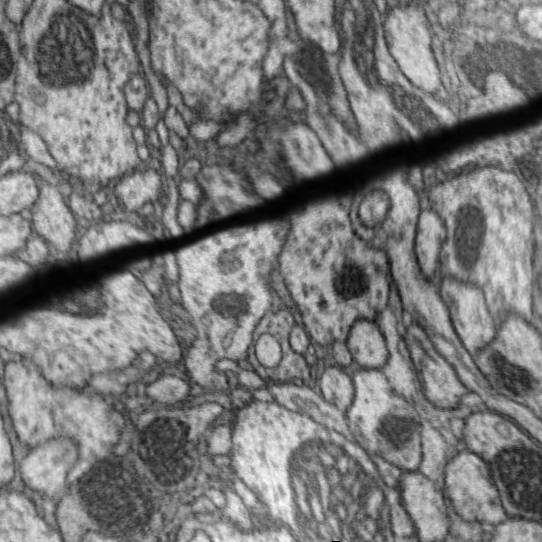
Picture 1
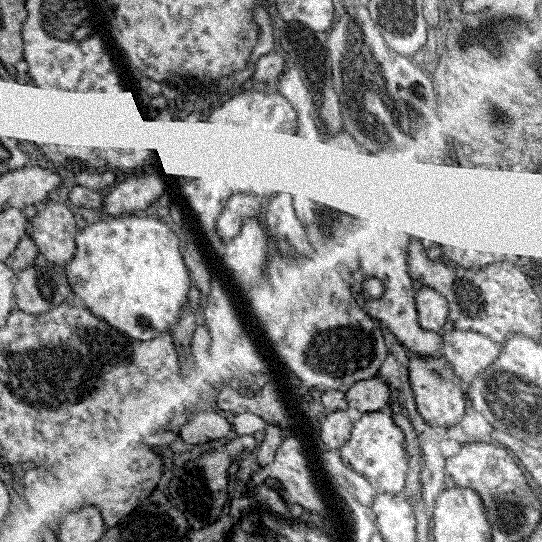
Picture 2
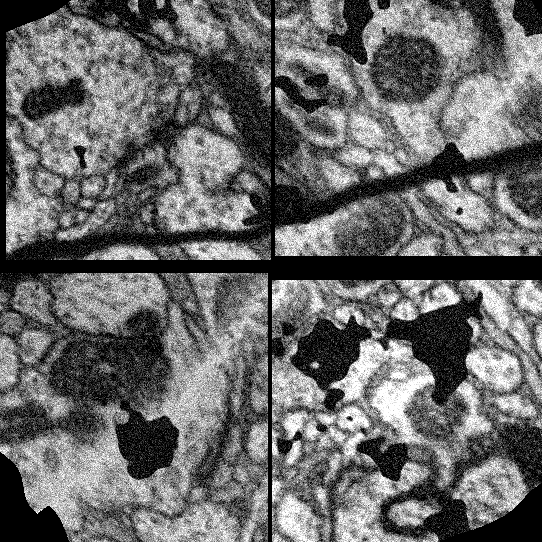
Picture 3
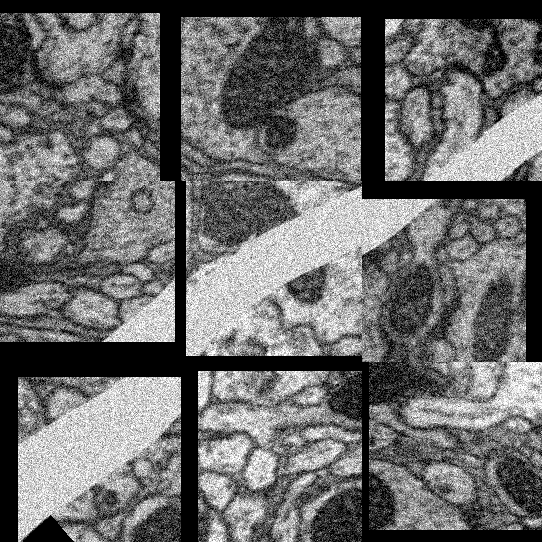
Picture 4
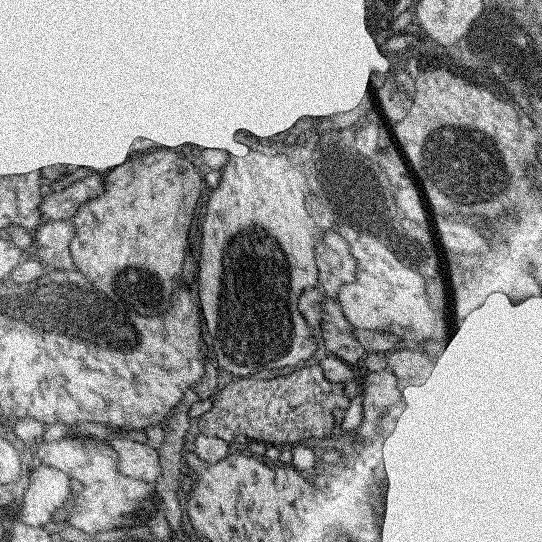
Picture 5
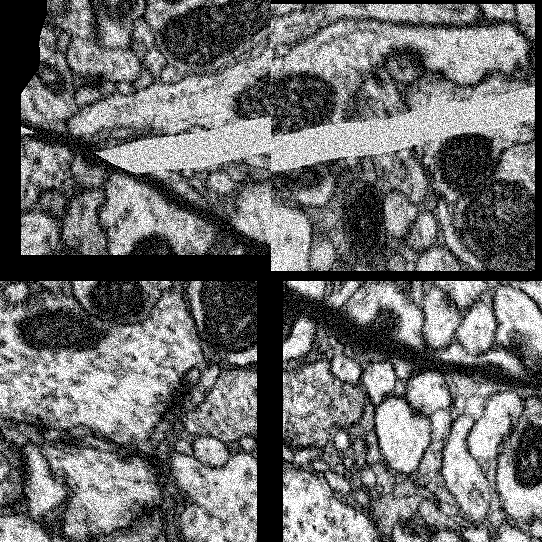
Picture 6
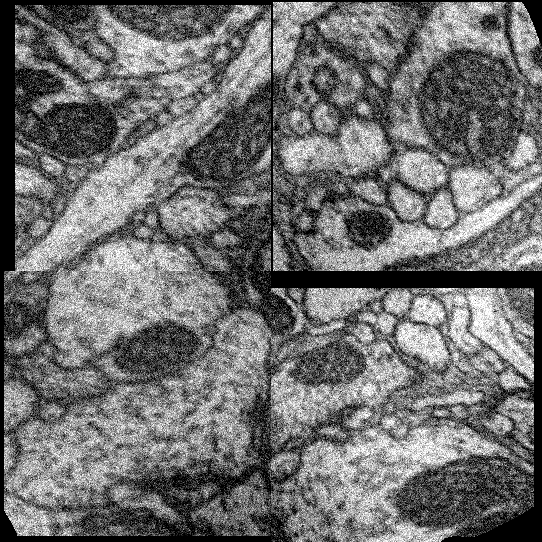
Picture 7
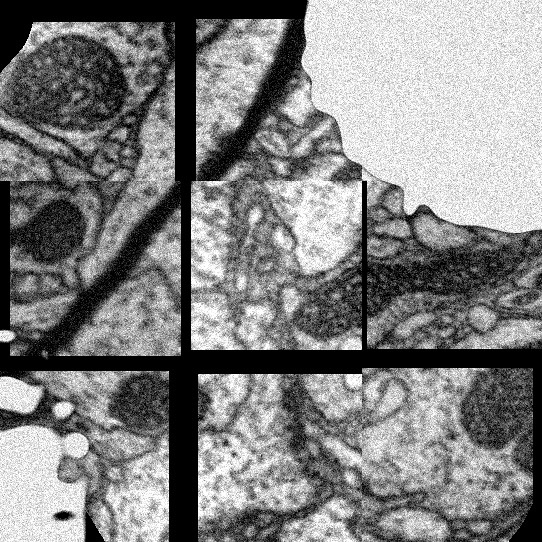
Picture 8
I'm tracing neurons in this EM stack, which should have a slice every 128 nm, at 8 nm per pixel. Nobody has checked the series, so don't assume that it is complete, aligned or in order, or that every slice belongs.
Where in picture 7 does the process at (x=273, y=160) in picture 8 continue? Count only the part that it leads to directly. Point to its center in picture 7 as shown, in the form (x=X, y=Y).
(x=356, y=148)

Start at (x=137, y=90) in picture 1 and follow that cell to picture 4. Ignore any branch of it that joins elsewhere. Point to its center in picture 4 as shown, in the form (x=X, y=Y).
(x=506, y=227)

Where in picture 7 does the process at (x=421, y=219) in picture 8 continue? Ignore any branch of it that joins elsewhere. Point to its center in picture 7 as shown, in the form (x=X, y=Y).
(x=427, y=343)

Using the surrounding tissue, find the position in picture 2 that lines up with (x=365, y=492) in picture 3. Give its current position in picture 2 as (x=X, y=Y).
(x=268, y=515)

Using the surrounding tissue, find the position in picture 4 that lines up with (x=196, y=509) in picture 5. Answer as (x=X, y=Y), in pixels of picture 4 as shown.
(x=37, y=130)

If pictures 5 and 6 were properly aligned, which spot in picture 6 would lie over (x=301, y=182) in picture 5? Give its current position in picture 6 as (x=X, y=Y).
(x=309, y=217)

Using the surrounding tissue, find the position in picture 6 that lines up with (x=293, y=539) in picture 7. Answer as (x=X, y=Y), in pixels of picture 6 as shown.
(x=197, y=526)

